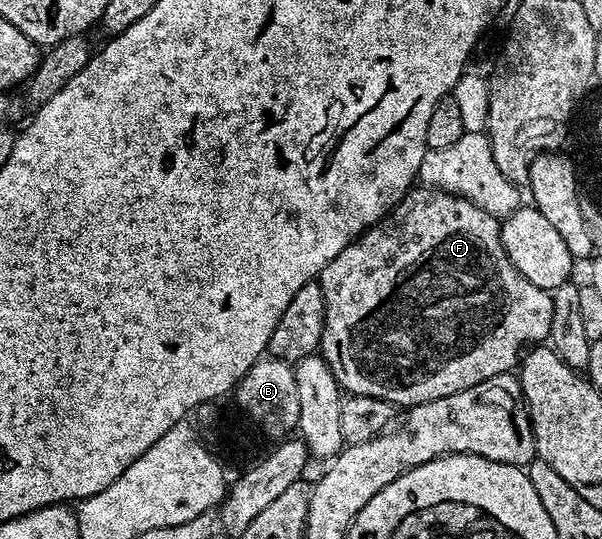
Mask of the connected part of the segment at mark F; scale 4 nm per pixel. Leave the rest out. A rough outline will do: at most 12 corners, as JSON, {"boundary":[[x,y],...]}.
{"boundary":[[414,187],[327,267],[346,394],[513,373],[553,294],[501,221]]}

